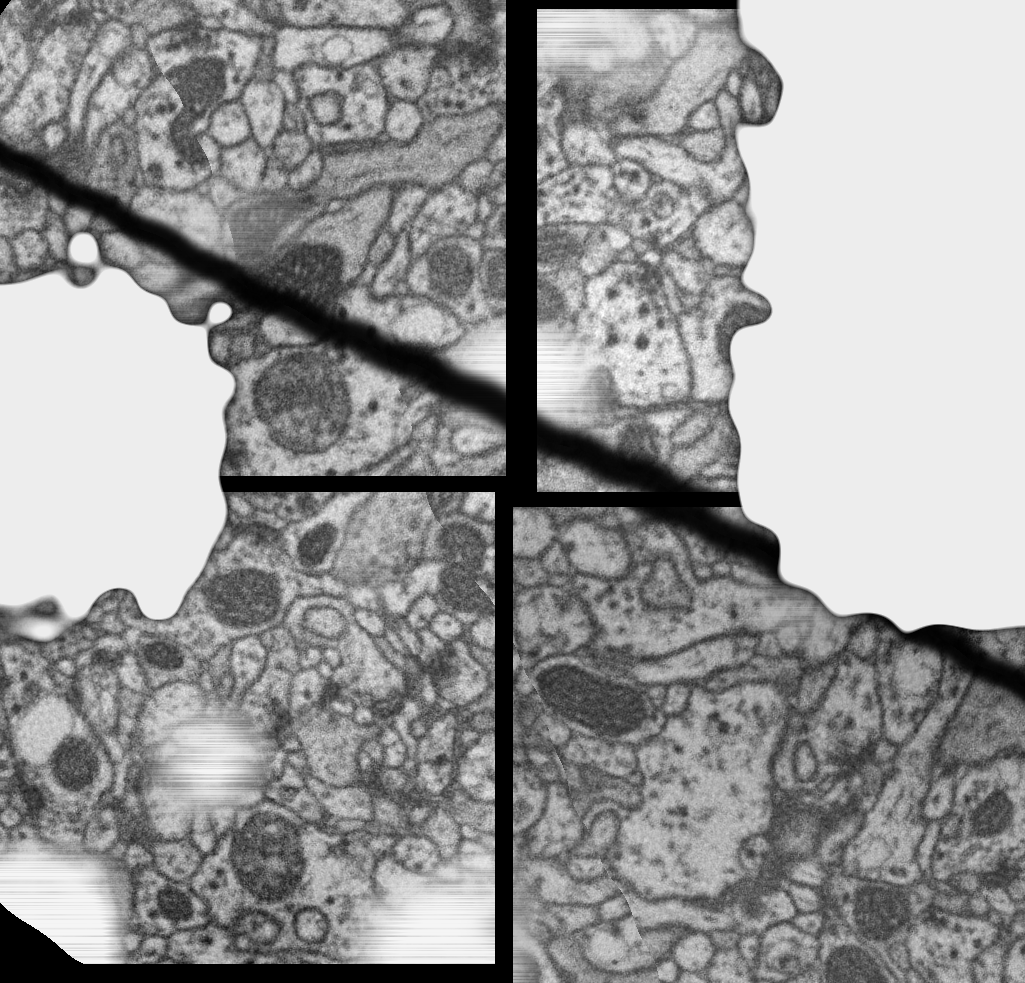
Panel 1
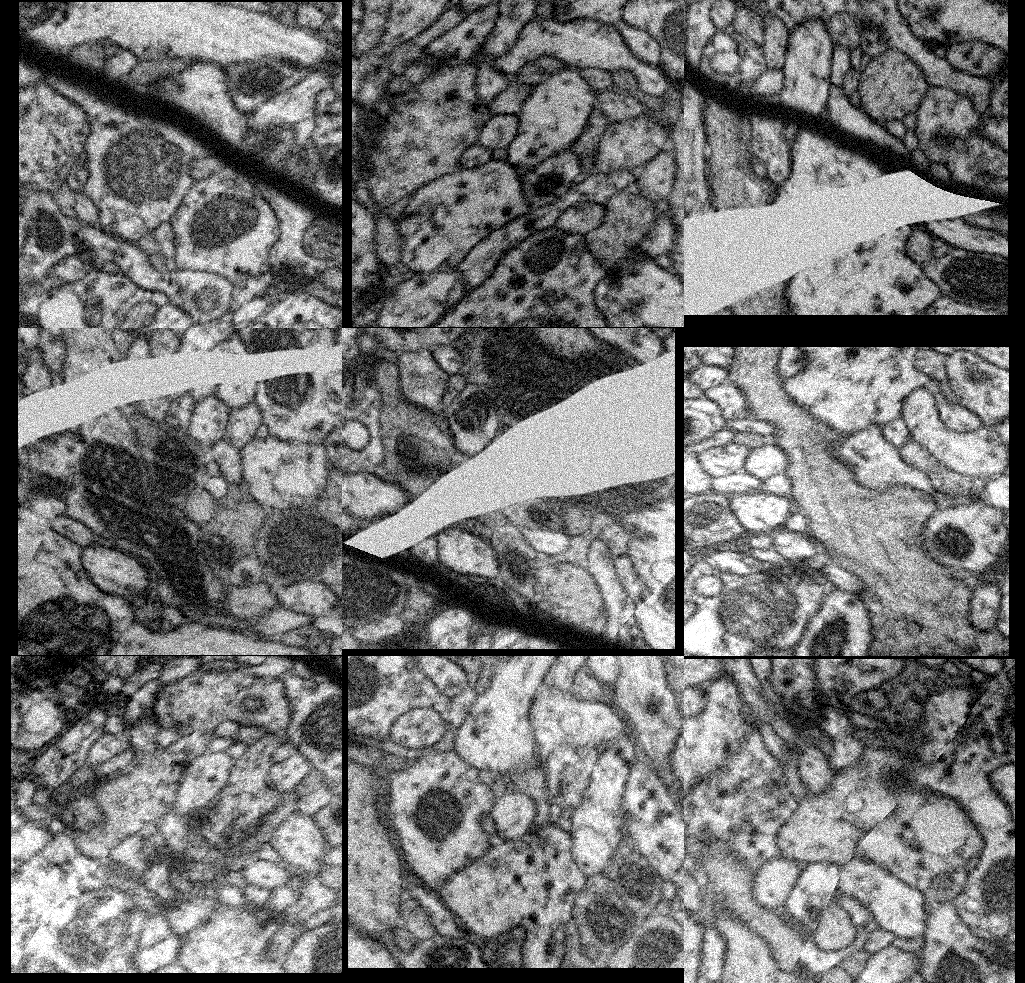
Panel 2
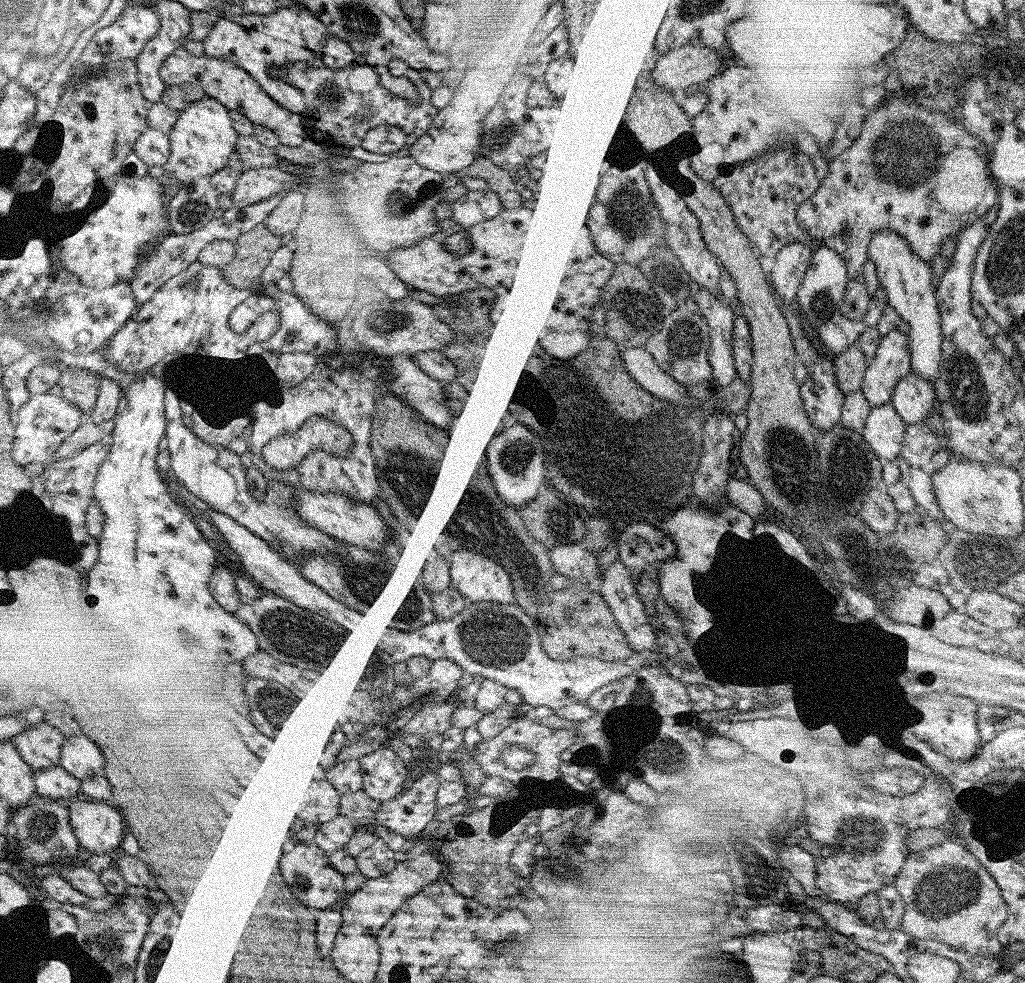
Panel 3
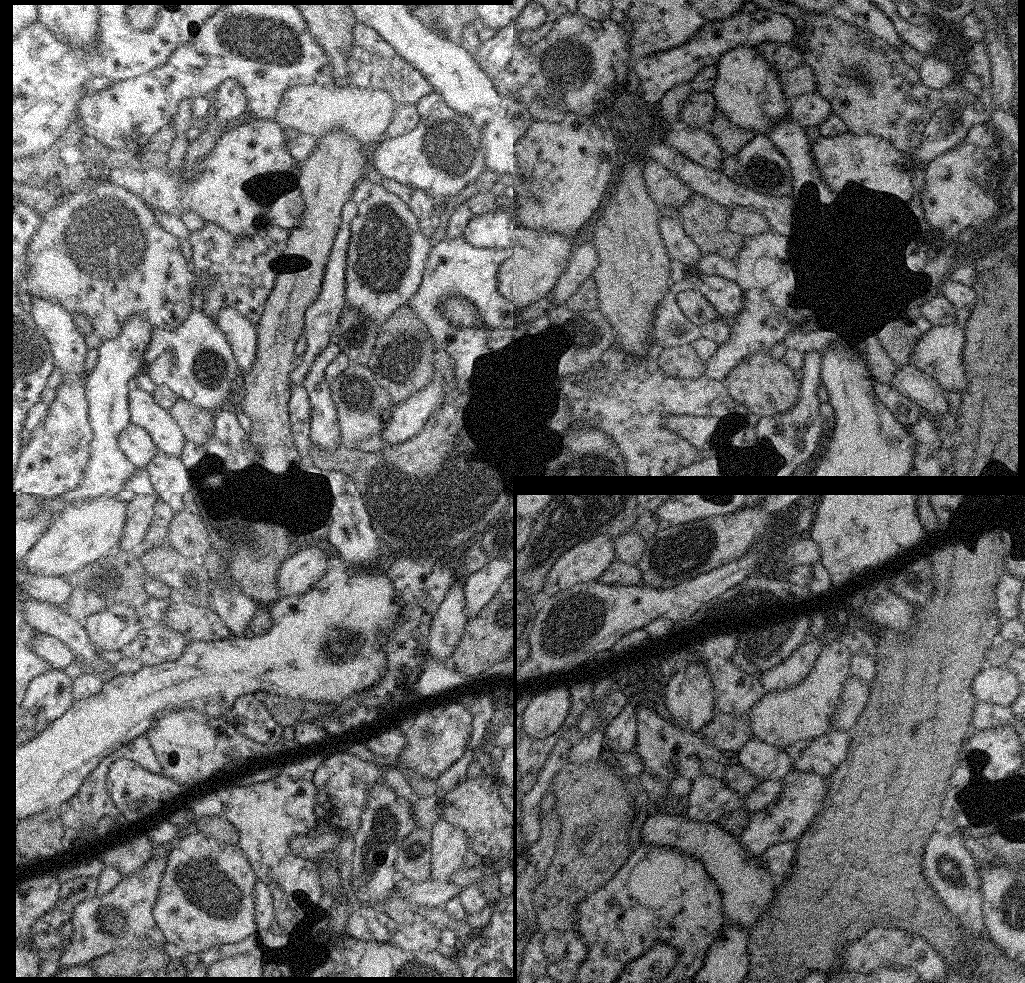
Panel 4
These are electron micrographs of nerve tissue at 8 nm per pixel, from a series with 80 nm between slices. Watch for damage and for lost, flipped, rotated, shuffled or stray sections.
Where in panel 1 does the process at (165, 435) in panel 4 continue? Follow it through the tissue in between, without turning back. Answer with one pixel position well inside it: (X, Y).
(265, 105)

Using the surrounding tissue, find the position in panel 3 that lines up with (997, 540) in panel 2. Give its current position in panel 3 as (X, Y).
(332, 879)

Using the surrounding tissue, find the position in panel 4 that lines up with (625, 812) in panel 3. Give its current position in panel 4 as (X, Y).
(470, 803)

